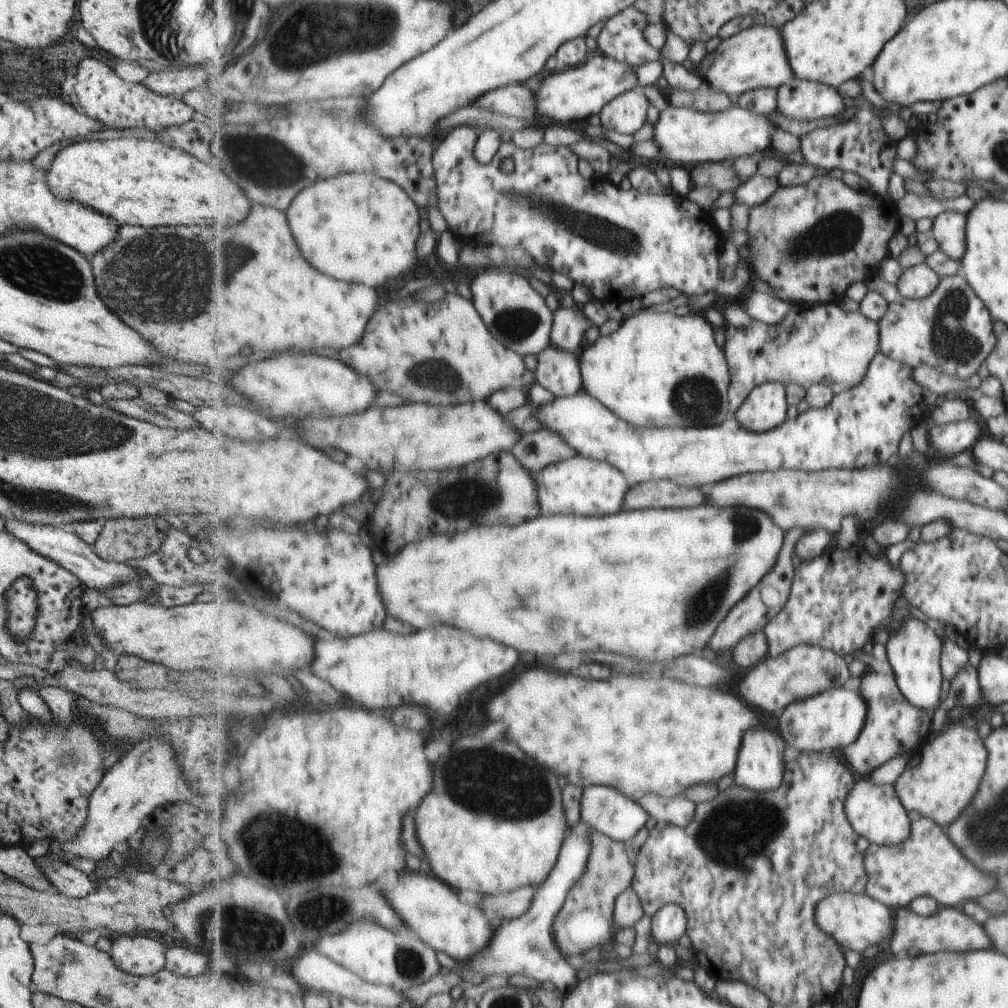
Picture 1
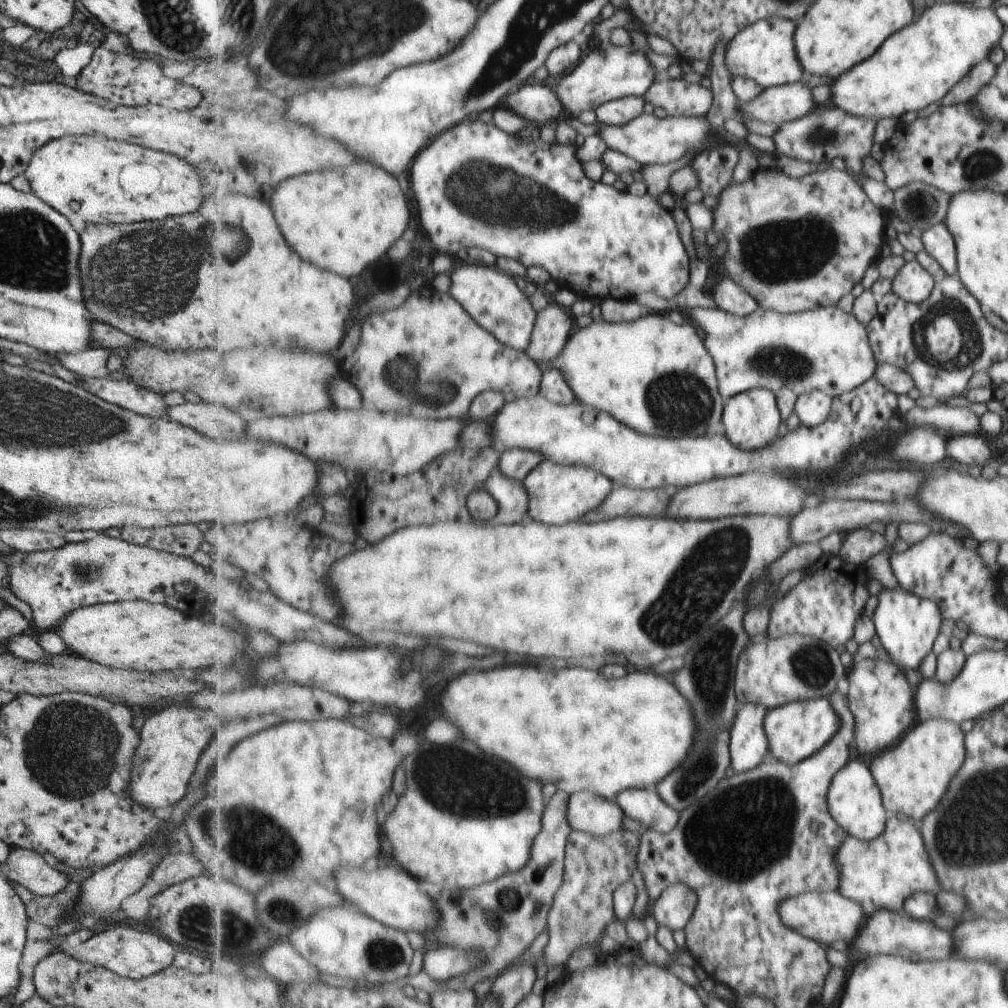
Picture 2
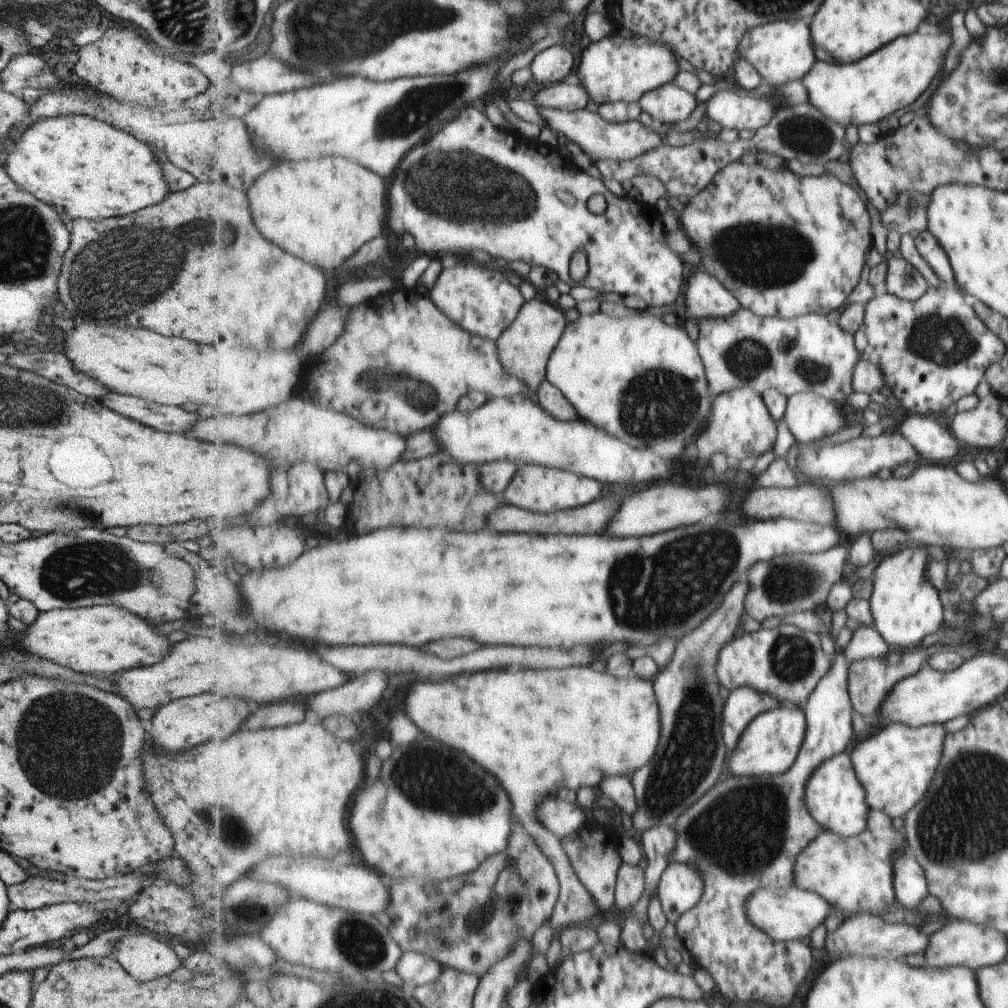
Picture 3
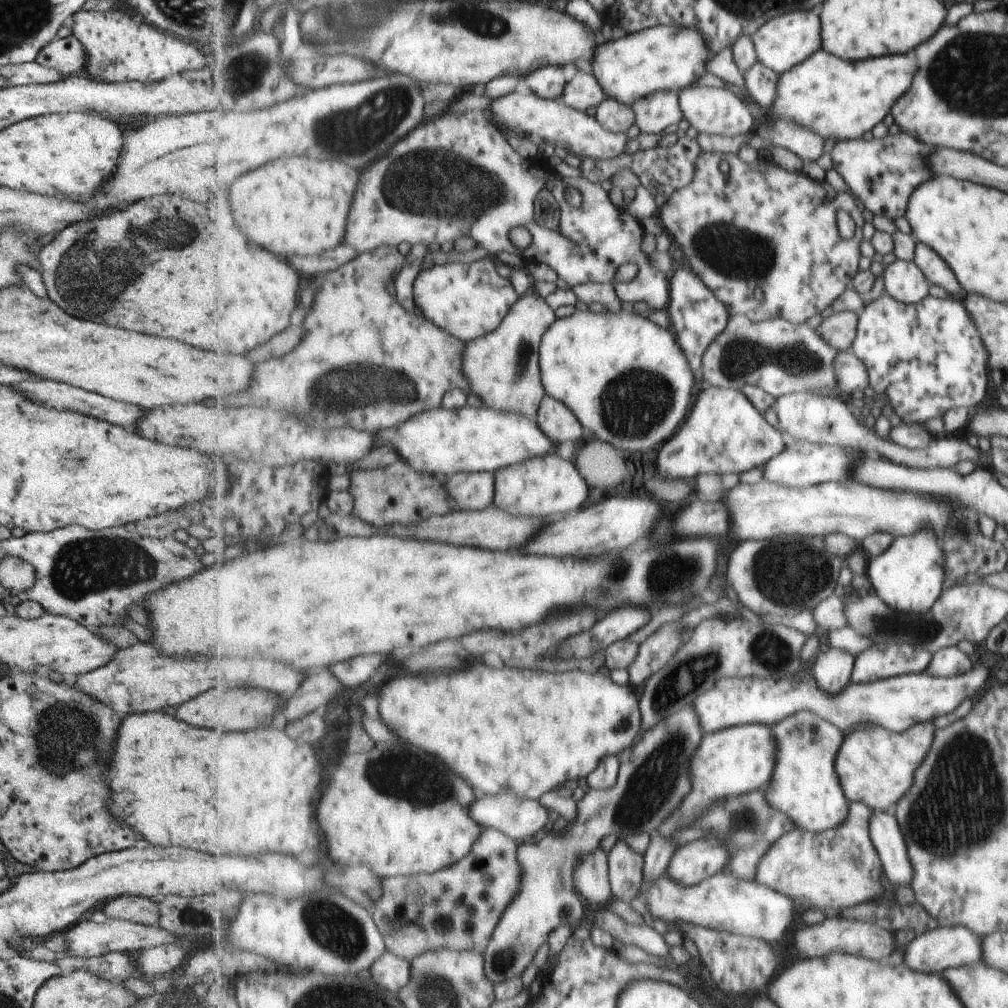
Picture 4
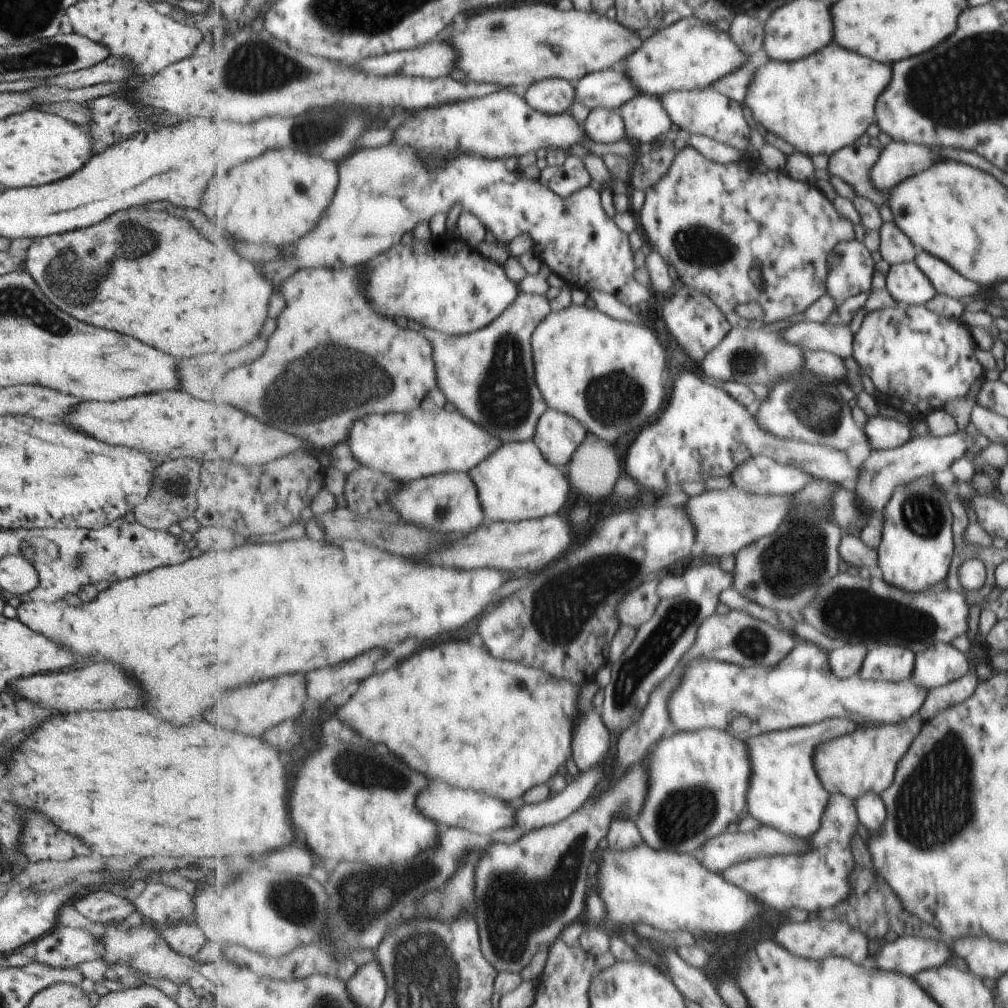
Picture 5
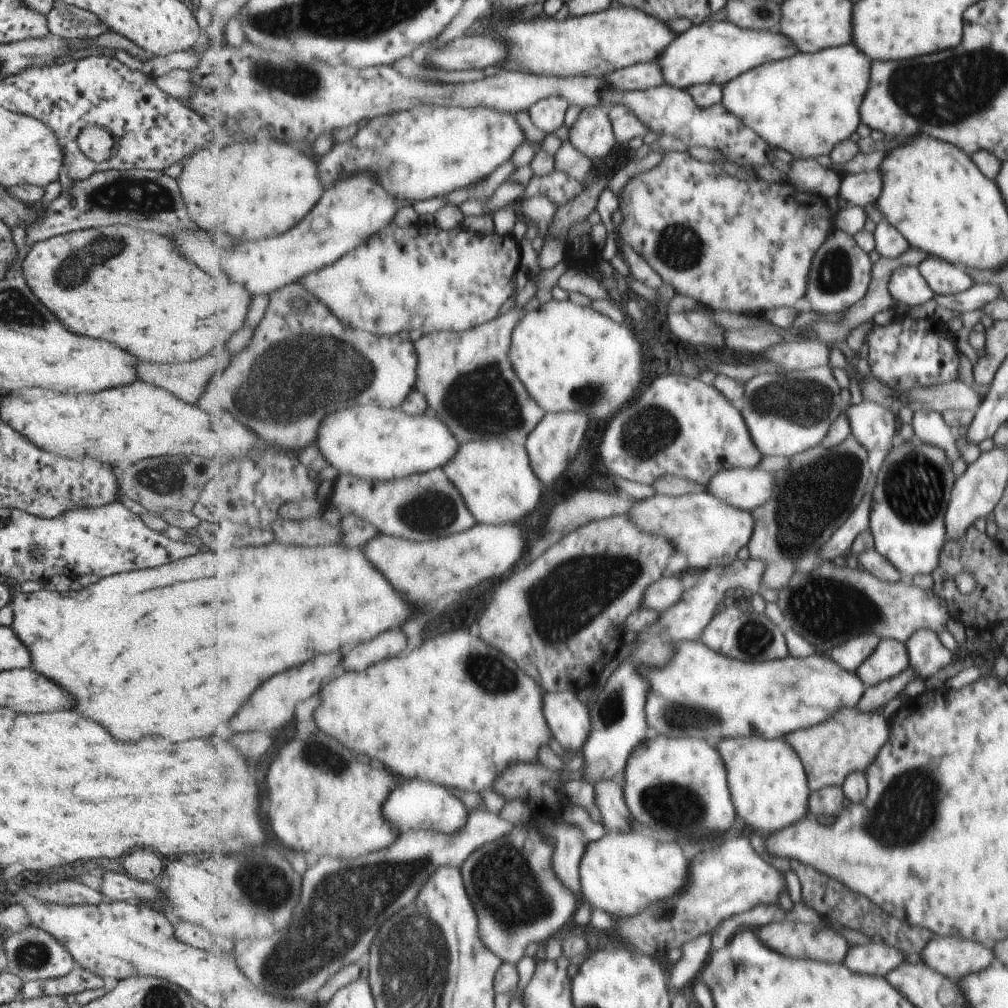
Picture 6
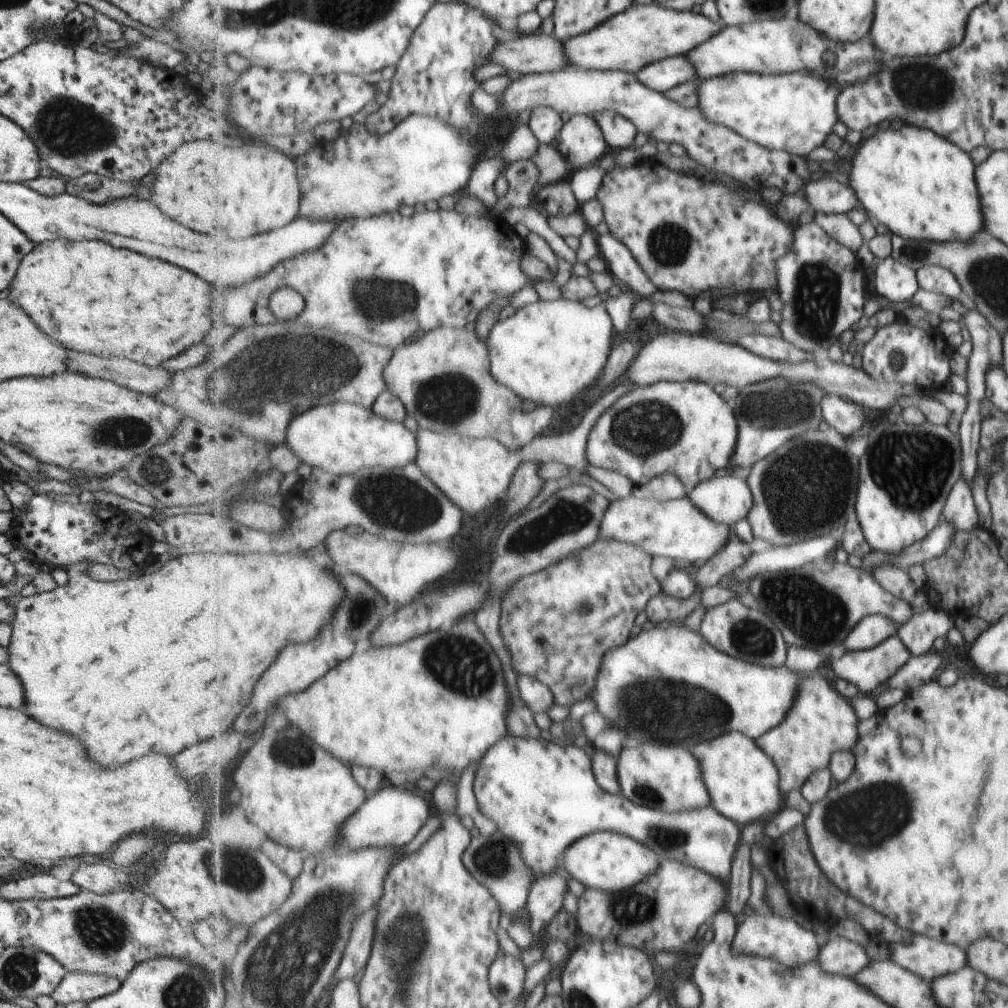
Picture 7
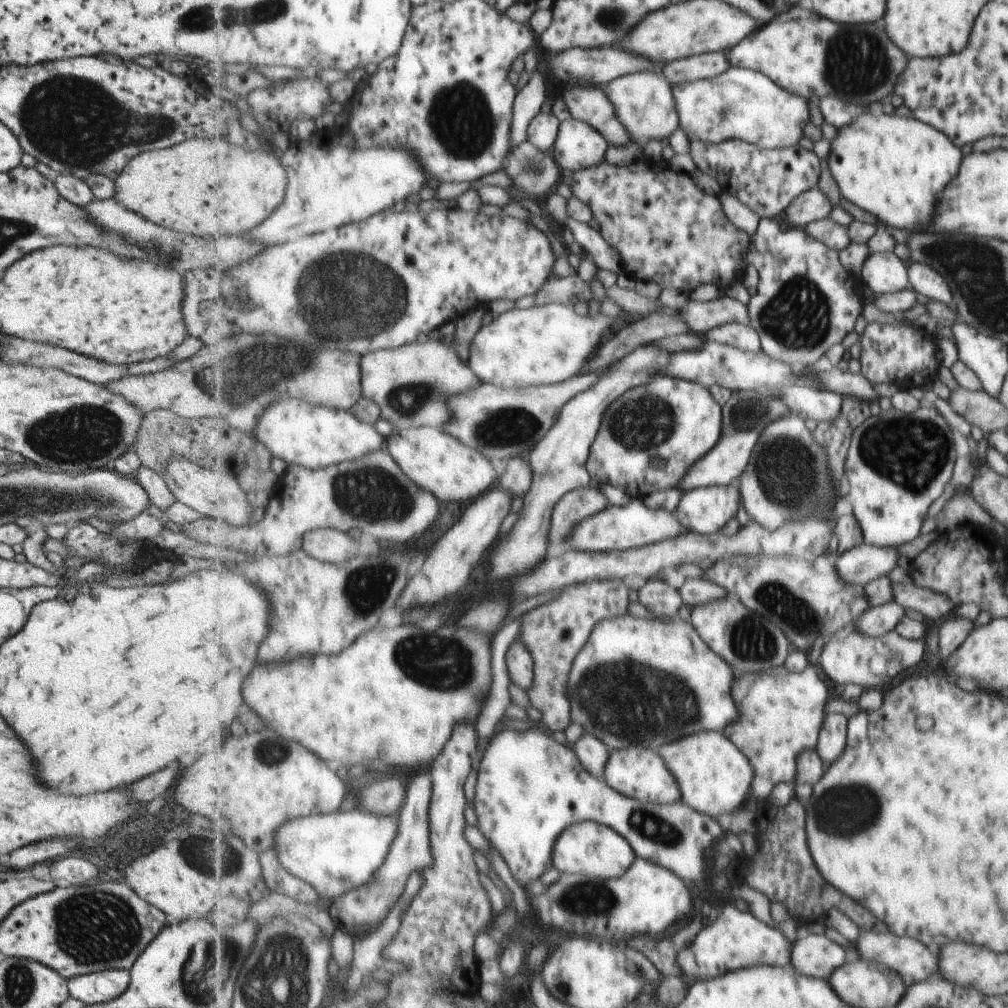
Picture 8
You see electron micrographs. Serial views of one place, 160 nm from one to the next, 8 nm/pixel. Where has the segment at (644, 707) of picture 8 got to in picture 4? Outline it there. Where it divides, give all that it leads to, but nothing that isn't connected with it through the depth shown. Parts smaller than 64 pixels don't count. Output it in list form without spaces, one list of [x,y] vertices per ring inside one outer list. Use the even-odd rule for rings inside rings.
[[[814,632],[814,634],[808,636],[807,642],[803,645],[801,658],[804,667],[799,676],[787,675],[785,678],[781,678],[779,682],[772,678],[761,677],[720,678],[714,682],[714,685],[709,690],[700,695],[695,695],[693,706],[695,706],[695,712],[704,734],[716,733],[721,729],[743,725],[762,724],[773,726],[779,724],[783,718],[793,716],[793,714],[800,713],[801,711],[814,712],[820,715],[821,718],[832,722],[841,730],[851,730],[855,726],[877,725],[898,733],[918,722],[931,721],[935,716],[951,712],[964,698],[969,697],[972,700],[974,698],[972,697],[973,694],[977,694],[979,690],[985,690],[981,689],[981,686],[986,684],[987,678],[989,678],[985,667],[979,666],[970,668],[966,673],[955,677],[933,677],[923,672],[896,675],[895,677],[887,677],[875,682],[856,683],[852,680],[846,686],[846,689],[833,694],[820,687],[813,670],[817,657],[821,654],[821,642],[819,642],[819,639],[820,632]]]

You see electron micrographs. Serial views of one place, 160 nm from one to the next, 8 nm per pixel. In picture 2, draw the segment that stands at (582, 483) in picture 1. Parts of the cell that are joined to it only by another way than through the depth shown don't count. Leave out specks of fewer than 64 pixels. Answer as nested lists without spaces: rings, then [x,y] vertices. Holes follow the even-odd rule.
[[[547,459],[541,461],[523,480],[529,493],[529,514],[545,524],[567,524],[595,510],[613,490],[613,482],[595,469],[579,465],[560,465]]]

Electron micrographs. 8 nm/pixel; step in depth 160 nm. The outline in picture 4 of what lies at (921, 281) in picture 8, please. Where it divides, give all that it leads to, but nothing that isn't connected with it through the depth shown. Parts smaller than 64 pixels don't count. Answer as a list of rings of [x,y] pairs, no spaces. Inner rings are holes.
[[[916,241],[912,261],[920,267],[931,285],[942,288],[949,296],[962,294],[953,271],[928,246]]]

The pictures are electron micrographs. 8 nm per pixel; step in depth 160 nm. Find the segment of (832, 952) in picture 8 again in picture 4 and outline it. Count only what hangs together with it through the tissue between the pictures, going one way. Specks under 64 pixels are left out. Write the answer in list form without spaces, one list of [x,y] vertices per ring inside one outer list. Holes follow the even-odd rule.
[[[961,926],[936,927],[929,931],[919,931],[903,950],[902,964],[912,971],[925,974],[939,974],[953,967],[973,964],[981,958],[980,938]]]

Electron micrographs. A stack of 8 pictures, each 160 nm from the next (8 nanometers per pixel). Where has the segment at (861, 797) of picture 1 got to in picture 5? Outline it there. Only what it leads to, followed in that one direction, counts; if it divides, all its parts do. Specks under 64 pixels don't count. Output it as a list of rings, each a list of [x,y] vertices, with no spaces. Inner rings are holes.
[[[836,718],[816,725],[749,737],[745,741],[752,766],[748,788],[749,812],[762,825],[778,828],[795,837],[812,837],[821,828],[824,810],[831,798],[831,794],[823,789],[813,766],[813,750],[821,741],[859,728],[863,728],[863,724],[857,724],[853,719]]]

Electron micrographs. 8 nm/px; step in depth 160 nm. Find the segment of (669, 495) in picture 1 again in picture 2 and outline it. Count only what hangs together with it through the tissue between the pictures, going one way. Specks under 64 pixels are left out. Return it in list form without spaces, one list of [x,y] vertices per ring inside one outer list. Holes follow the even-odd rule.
[[[615,488],[613,494],[609,493],[597,510],[591,510],[583,516],[583,522],[601,522],[601,520],[613,520],[621,516],[631,514],[649,514],[647,510],[653,510],[653,516],[659,516],[661,510],[667,506],[667,496],[663,490],[633,490],[633,488]]]

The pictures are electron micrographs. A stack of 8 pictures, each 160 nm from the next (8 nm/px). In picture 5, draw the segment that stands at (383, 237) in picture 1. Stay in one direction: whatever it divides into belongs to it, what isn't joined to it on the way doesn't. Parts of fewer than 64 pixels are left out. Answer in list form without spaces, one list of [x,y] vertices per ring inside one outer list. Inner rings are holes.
[[[267,150],[261,158],[235,166],[225,178],[211,178],[201,196],[201,210],[211,224],[223,224],[236,238],[287,248],[309,234],[324,217],[339,186],[337,166],[338,162],[311,156],[307,151]]]

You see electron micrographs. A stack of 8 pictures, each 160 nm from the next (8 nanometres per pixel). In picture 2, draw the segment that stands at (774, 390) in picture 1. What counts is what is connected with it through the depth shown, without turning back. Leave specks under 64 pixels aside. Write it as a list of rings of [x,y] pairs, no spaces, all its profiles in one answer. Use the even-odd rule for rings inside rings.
[[[763,387],[745,391],[725,403],[725,436],[744,451],[756,451],[769,446],[779,436],[779,426],[783,421],[776,393]]]

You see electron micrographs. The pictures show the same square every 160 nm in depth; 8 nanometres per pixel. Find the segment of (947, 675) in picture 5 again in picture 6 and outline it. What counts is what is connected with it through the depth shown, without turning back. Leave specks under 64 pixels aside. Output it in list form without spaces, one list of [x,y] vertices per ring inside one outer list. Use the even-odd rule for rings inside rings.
[[[920,629],[906,639],[909,665],[914,671],[914,678],[907,684],[905,695],[916,697],[924,691],[926,679],[945,667],[951,661],[951,654],[941,645],[935,631]]]

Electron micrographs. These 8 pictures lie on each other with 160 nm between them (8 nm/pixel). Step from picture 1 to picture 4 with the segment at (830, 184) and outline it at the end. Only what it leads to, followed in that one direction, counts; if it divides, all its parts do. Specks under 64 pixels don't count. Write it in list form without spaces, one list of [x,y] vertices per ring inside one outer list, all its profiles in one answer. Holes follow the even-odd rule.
[[[701,153],[691,184],[671,194],[659,212],[663,226],[671,232],[673,240],[677,238],[689,264],[693,258],[695,274],[711,286],[715,296],[725,303],[730,316],[745,315],[758,323],[773,319],[804,323],[831,307],[851,286],[851,280],[859,270],[863,224],[869,218],[853,194],[837,192],[837,196],[828,202],[822,182],[812,180],[802,171],[787,172],[769,158],[743,162],[737,153]],[[837,209],[847,212],[854,221],[855,233],[848,240],[839,234],[835,221]],[[757,290],[762,290],[765,296],[761,302],[759,298],[755,300]]]

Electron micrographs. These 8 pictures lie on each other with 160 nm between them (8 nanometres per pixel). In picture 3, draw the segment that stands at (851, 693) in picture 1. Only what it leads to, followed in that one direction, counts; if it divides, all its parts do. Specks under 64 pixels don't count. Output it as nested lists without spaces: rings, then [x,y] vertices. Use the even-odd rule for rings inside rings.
[[[779,706],[761,713],[741,733],[737,748],[729,754],[729,772],[737,777],[784,775],[794,765],[807,731],[804,707]]]

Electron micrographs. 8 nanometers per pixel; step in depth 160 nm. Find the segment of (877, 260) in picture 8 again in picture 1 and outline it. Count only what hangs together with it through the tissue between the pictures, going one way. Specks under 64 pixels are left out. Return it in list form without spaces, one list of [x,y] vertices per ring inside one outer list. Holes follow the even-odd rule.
[[[923,262],[902,269],[895,285],[899,296],[917,300],[928,297],[940,279],[932,267]]]

